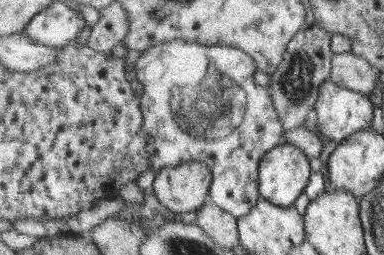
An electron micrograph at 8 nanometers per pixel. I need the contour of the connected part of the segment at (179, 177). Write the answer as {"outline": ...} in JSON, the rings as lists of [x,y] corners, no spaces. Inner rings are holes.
{"outline":[[[203,162],[163,167],[155,172],[154,196],[175,214],[198,212],[211,199],[214,175]]]}

